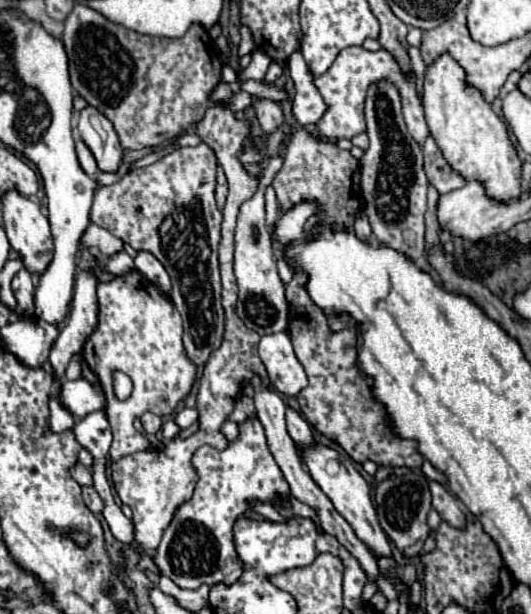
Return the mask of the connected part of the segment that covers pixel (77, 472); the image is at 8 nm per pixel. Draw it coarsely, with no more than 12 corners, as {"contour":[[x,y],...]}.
{"contour":[[77,462],[71,476],[81,486],[93,485],[88,468]]}

